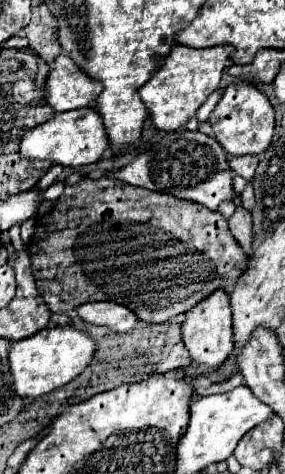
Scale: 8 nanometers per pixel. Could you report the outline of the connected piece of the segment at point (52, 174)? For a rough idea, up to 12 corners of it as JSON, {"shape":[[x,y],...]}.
{"shape":[[53,164],[39,182],[39,190],[47,188],[61,176],[63,166]]}

